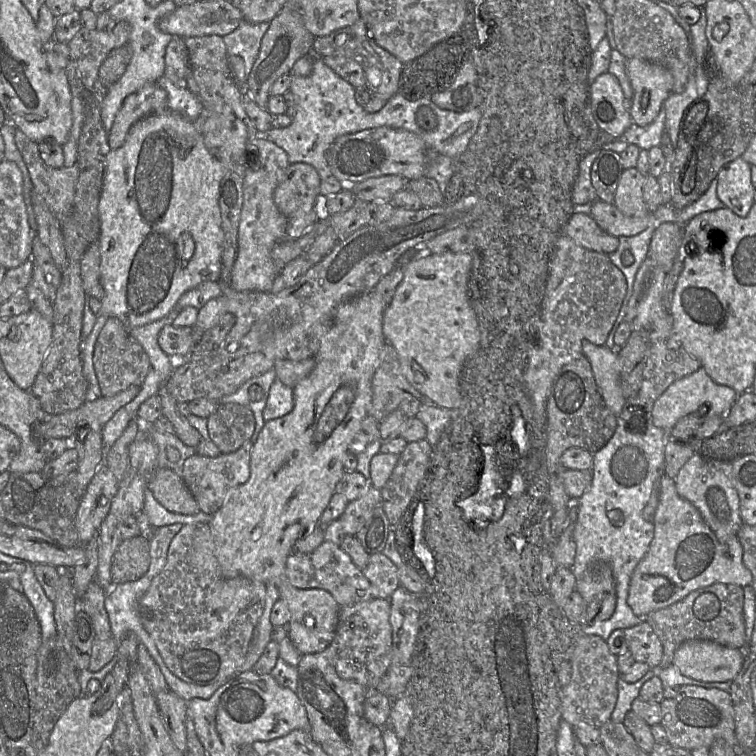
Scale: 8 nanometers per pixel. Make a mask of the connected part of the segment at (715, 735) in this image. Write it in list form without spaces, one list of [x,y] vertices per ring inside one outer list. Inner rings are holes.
[[[682,685],[673,698],[660,702],[661,722],[668,736],[668,743],[692,751],[700,747],[710,748],[717,739],[724,739],[737,747],[734,709],[729,692],[718,688]]]

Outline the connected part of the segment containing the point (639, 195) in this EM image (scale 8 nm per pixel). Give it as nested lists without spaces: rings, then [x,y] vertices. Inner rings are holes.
[[[636,167],[624,169],[613,204],[627,217],[641,218],[649,214],[643,198],[643,186],[646,175]]]

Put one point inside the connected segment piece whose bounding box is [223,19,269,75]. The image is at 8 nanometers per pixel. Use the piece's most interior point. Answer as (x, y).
(245, 41)

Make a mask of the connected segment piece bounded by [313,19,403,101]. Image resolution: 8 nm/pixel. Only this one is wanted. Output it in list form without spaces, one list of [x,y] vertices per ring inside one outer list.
[[[362,19],[327,36],[315,37],[313,49],[322,56],[343,56],[360,64],[365,75],[366,89],[372,95],[388,101],[399,93],[398,82],[403,63],[375,43]]]

